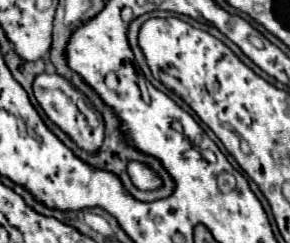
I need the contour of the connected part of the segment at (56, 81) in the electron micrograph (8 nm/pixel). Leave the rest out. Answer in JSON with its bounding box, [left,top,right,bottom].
[33,74,103,154]

